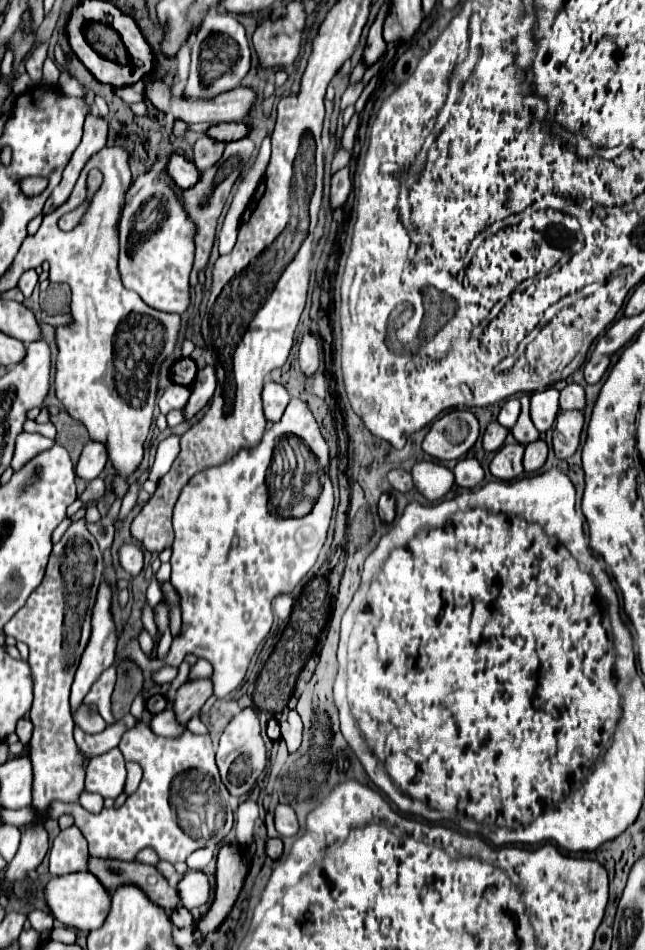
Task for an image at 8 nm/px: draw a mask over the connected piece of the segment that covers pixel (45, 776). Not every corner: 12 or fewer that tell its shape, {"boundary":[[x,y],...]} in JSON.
{"boundary":[[87,519],[5,625],[29,645],[33,805],[77,801],[69,693],[105,563]]}

